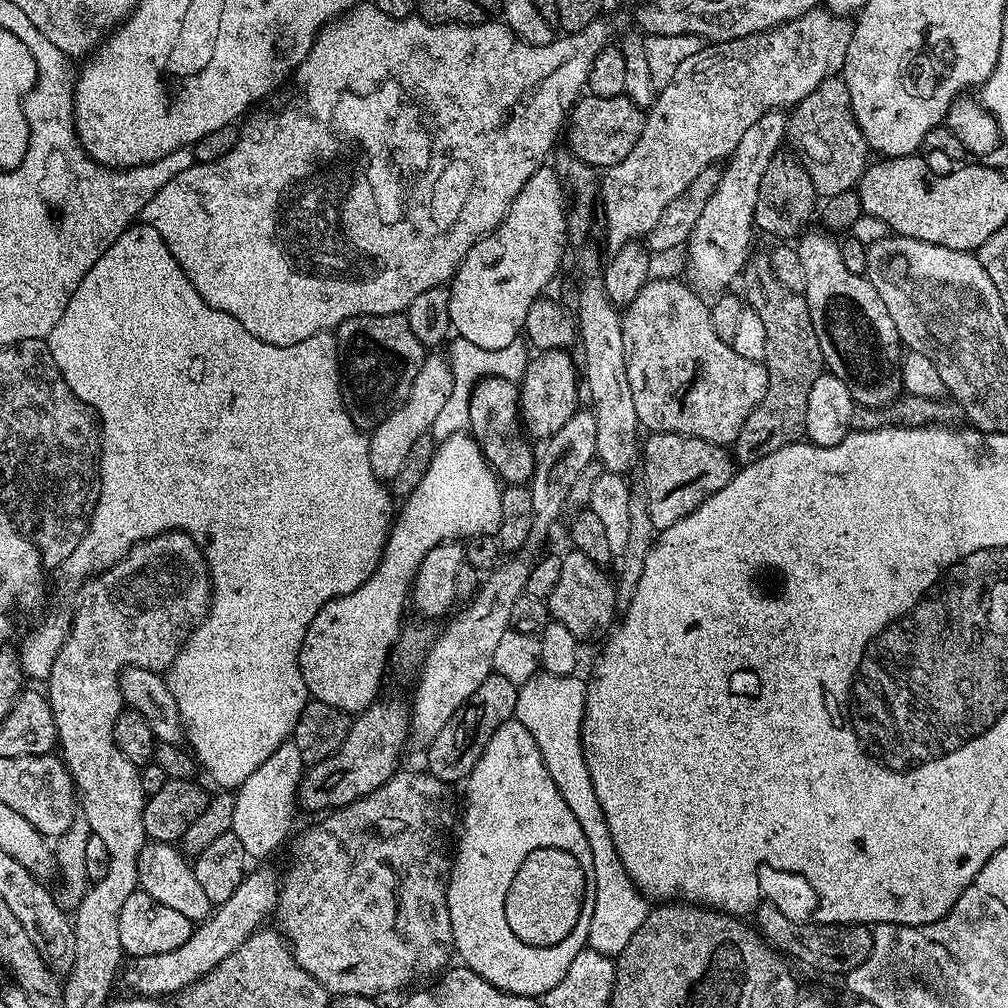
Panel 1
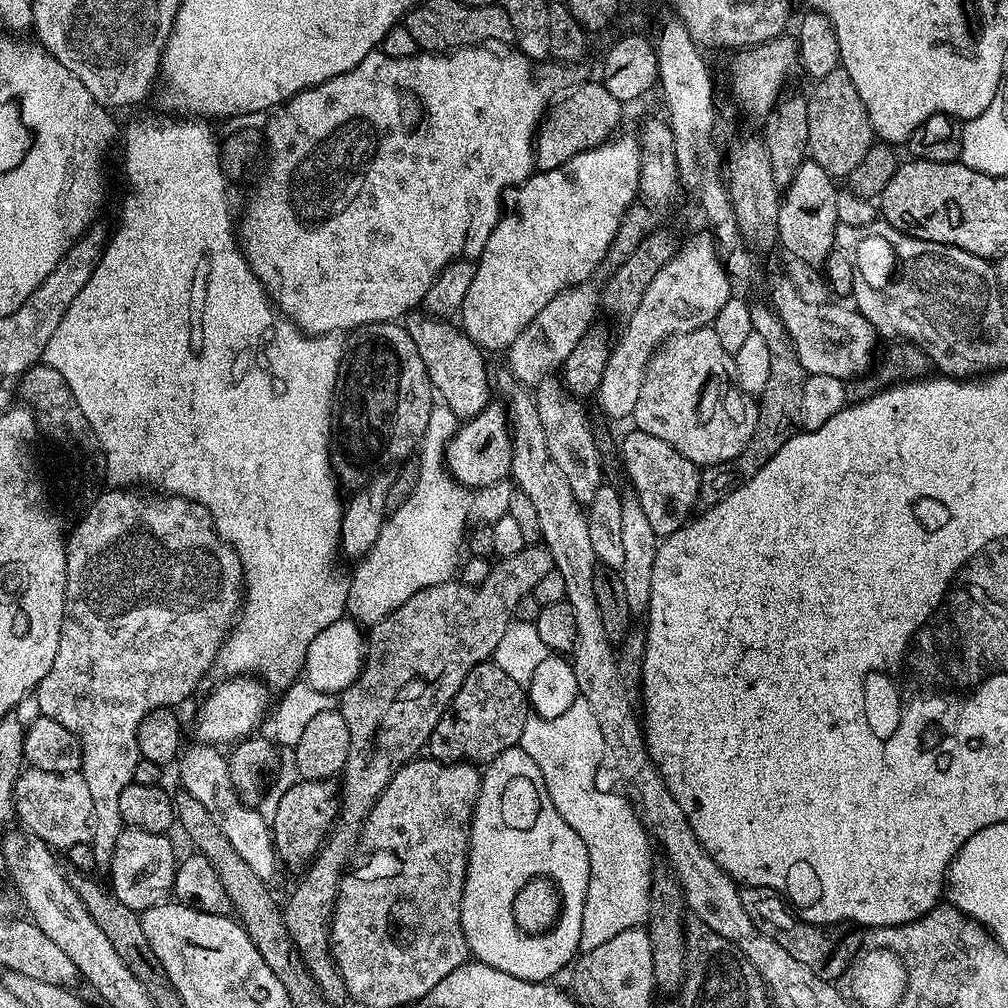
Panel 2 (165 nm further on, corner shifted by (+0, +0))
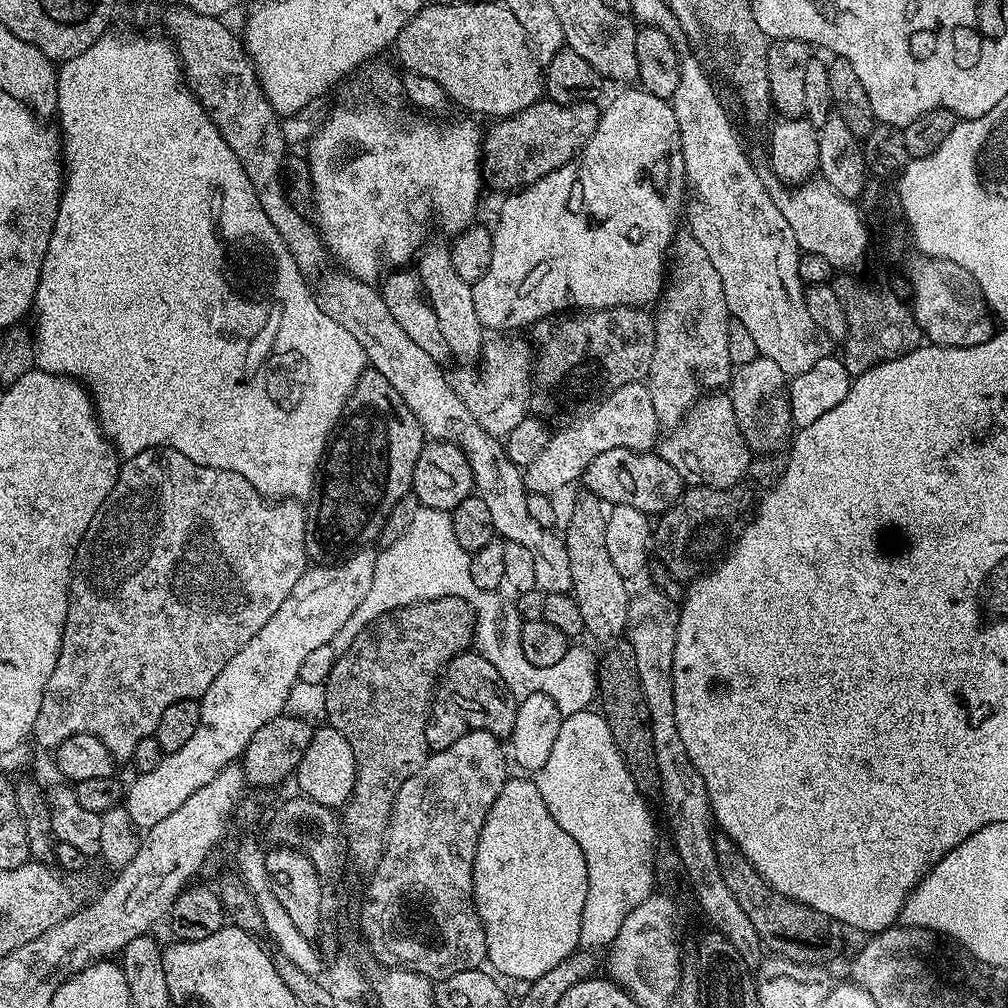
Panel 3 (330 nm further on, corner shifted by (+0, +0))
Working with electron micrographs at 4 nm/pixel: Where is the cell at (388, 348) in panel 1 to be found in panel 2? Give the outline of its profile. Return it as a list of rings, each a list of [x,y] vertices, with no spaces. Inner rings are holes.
[[[403,323],[363,324],[348,338],[344,344],[336,379],[336,395],[332,402],[330,459],[335,479],[343,487],[345,484],[351,490],[363,490],[381,470],[407,461],[411,457],[408,455],[419,449],[420,439],[426,434],[426,422],[430,422],[430,414],[434,411],[434,393],[422,354],[418,354],[418,346],[414,346],[414,338],[410,338]]]

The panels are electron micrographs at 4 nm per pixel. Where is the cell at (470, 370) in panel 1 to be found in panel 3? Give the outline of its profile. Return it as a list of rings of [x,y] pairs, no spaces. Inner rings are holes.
[[[417,507],[410,526],[406,526],[406,534],[394,542],[394,546],[383,549],[376,557],[374,566],[374,582],[370,582],[370,590],[366,598],[354,609],[354,614],[346,618],[342,630],[334,634],[332,643],[333,657],[346,654],[346,646],[354,642],[354,638],[370,622],[374,622],[384,612],[401,608],[407,604],[417,604],[423,600],[434,598],[462,598],[475,609],[476,627],[474,629],[474,648],[490,666],[502,674],[507,689],[518,700],[534,693],[546,693],[561,715],[585,711],[597,697],[595,653],[586,648],[573,645],[565,659],[554,667],[538,667],[527,661],[522,654],[520,641],[521,618],[514,606],[500,609],[499,591],[483,592],[474,586],[474,578],[470,578],[470,562],[472,557],[462,546],[458,546],[458,538],[454,538],[452,517],[442,510]]]

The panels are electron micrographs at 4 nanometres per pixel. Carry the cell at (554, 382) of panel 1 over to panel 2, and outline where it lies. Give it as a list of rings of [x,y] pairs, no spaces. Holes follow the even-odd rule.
[[[492,402],[477,416],[463,421],[453,431],[448,449],[444,451],[444,462],[452,479],[469,490],[509,479],[512,471],[512,434],[507,411]]]

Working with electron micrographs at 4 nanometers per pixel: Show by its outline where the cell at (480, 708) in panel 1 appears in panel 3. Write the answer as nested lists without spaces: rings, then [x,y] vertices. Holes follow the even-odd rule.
[[[475,650],[460,652],[440,673],[432,706],[428,709],[426,742],[432,752],[454,746],[458,738],[471,732],[489,732],[501,738],[511,737],[516,721],[517,698],[507,689],[502,674]]]

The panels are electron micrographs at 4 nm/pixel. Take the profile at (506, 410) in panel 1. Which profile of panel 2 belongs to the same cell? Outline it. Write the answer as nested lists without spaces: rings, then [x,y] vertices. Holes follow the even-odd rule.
[[[420,310],[413,311],[411,315],[407,317],[406,327],[408,333],[410,334],[410,338],[414,338],[414,346],[418,346],[418,354],[422,354],[422,362],[426,366],[426,374],[428,375],[428,377],[430,378],[430,382],[432,383],[433,393],[435,393],[435,395],[439,397],[439,399],[440,396],[442,399],[444,399],[444,401],[442,401],[443,407],[449,408],[449,410],[451,410],[451,412],[453,412],[455,416],[458,417],[461,421],[472,419],[473,416],[477,416],[481,410],[488,407],[490,401],[493,399],[494,396],[494,384],[493,381],[490,379],[490,372],[488,376],[487,366],[484,365],[484,359],[486,359],[486,356],[481,348],[478,347],[477,344],[475,344],[475,342],[464,333],[463,328],[457,326],[455,323],[449,322],[447,319],[444,318],[429,318],[427,315],[425,315],[423,311]]]

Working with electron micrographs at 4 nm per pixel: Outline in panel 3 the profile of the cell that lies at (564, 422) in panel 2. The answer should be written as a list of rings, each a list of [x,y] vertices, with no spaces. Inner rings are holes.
[[[594,495],[584,497],[572,508],[568,516],[568,525],[562,531],[566,554],[570,557],[571,595],[582,610],[584,631],[590,637],[603,642],[615,642],[625,635],[628,626],[628,601],[630,591],[626,577],[618,574],[610,563],[610,553],[606,550],[606,522],[609,505]]]

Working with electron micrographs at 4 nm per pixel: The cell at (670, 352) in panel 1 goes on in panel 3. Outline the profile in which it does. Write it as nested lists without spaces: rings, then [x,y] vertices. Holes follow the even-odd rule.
[[[709,394],[696,403],[696,407],[667,433],[668,437],[661,439],[658,444],[658,455],[684,479],[685,485],[698,488],[732,488],[741,483],[748,475],[748,466],[754,456],[748,444],[744,441],[742,430],[738,426],[738,418],[734,414],[732,397],[728,394]]]

